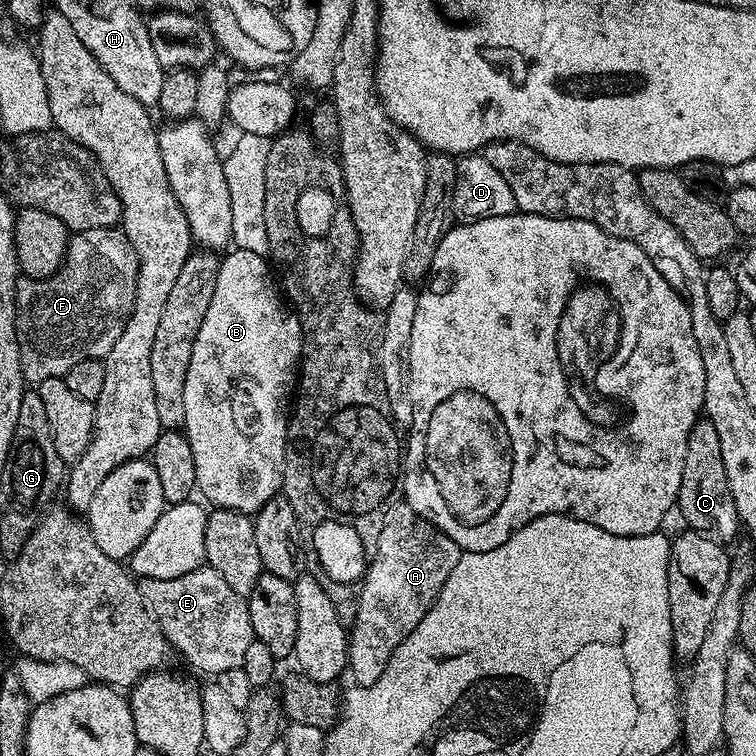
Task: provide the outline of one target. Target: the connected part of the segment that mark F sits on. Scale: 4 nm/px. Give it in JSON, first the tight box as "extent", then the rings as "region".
{"extent":[16,227,139,385],"region":[[[119,227],[99,228],[69,235],[64,267],[56,275],[44,280],[17,279],[16,341],[29,385],[64,376],[77,362],[107,356],[134,310],[139,269],[128,235]]]}

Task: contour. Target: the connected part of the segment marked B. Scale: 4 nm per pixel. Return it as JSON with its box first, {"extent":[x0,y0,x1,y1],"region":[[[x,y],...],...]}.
{"extent":[184,247,304,515],"region":[[[233,247],[220,261],[218,282],[214,282],[214,298],[210,298],[210,306],[206,310],[206,318],[202,318],[202,327],[198,329],[198,338],[194,338],[194,354],[190,354],[190,367],[186,370],[184,433],[194,453],[195,478],[200,494],[219,508],[233,509],[236,512],[253,515],[276,496],[283,487],[283,466],[285,448],[288,445],[288,421],[290,419],[290,403],[298,380],[299,361],[304,346],[304,336],[300,332],[300,318],[290,311],[273,273],[270,264],[263,256],[253,250]]]}

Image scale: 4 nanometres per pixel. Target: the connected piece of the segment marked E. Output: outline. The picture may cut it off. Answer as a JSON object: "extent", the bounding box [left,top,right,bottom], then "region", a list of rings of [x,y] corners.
{"extent":[139,567,254,674],"region":[[[203,567],[182,578],[139,581],[144,605],[164,631],[169,645],[176,648],[200,672],[218,674],[242,666],[246,650],[254,638],[250,626],[248,601],[230,590],[226,578],[213,568]]]}

